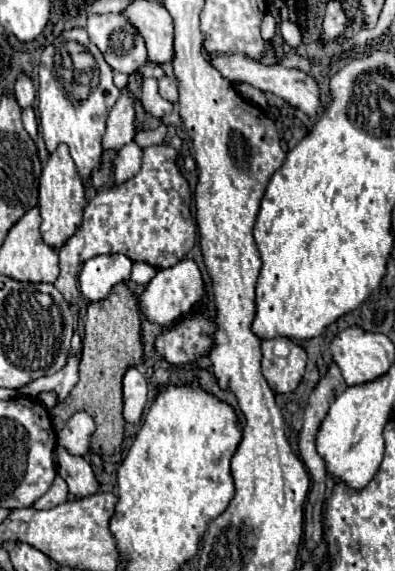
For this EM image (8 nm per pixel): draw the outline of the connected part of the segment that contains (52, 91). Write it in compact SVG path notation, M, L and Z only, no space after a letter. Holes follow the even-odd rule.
M73 28L73 30L65 30L57 42L49 44L45 50L43 50L43 56L41 56L41 64L39 64L39 90L37 90L37 98L39 98L39 120L41 120L41 132L43 132L43 140L45 140L45 146L49 152L53 152L61 142L69 146L69 152L75 160L75 166L81 174L81 178L89 178L93 168L99 164L101 160L101 152L103 152L103 146L101 146L101 138L105 134L105 120L109 116L109 110L113 108L113 104L117 102L117 98L121 96L121 90L113 84L113 70L111 66L103 60L101 52L89 42L89 36L85 30L81 28ZM67 40L75 40L79 42L81 46L85 46L87 52L93 54L93 58L97 60L97 66L99 66L99 86L91 90L89 98L75 104L61 88L61 82L55 78L55 72L53 72L53 54L55 54L55 46L59 44L65 44Z

